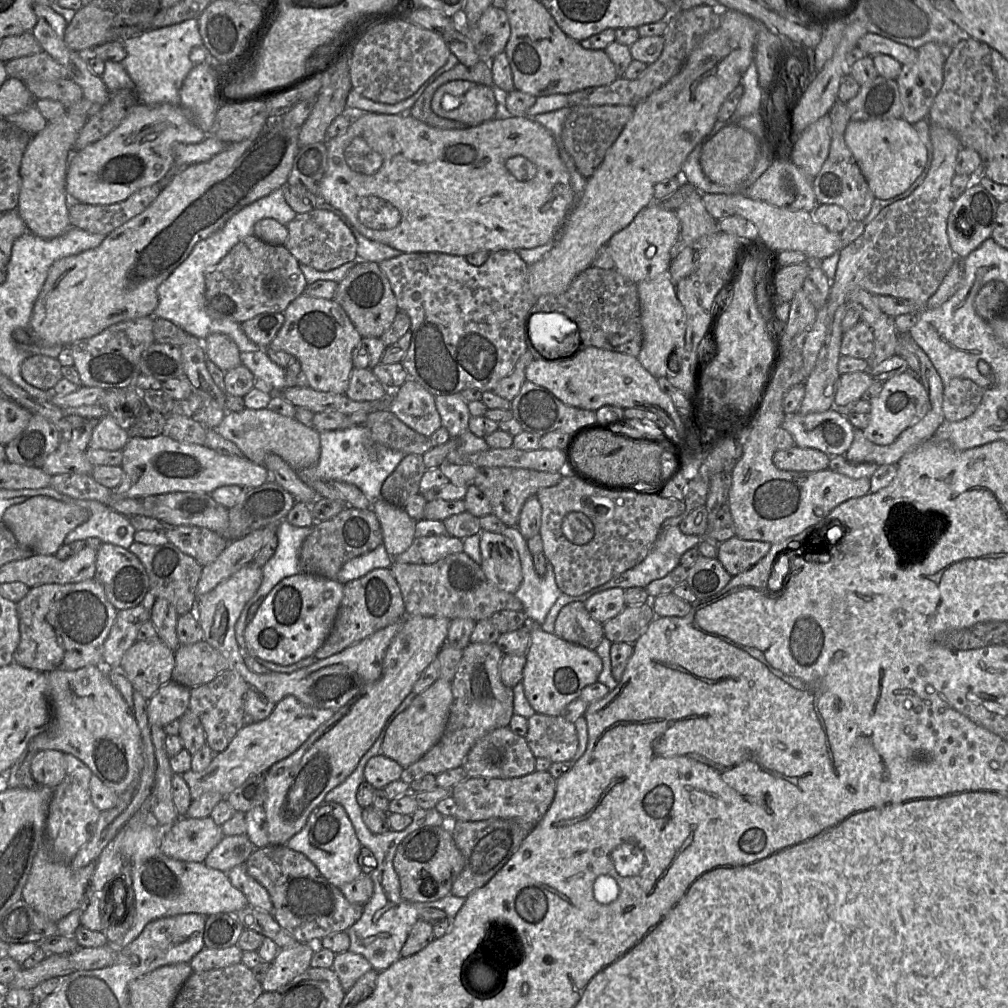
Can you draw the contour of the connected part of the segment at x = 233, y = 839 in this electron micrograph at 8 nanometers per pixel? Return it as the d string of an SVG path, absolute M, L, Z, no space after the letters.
M244 835L225 836L208 854L204 864L224 873L233 867L245 864L256 846Z

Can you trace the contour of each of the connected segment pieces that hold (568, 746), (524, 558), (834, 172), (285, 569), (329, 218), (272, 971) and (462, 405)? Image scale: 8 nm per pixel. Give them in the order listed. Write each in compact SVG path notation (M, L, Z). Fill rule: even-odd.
M535 713L527 718L526 742L536 758L546 758L551 762L571 760L578 747L578 735L574 723L563 716L550 716Z
M515 526L506 527L502 535L513 542L520 558L522 582L514 595L522 602L522 611L526 617L541 625L552 605L564 594L557 587L553 567L547 560L546 573L543 576L538 575L533 566L527 540L519 529Z
M837 100L828 112L831 119L831 144L828 157L813 179L813 189L819 204L835 204L847 210L852 220L863 221L869 214L875 196L845 141L850 122L847 103Z
M287 519L282 520L278 523L277 528L277 538L278 538L278 547L274 555L266 562L262 567L262 582L256 593L246 602L241 611L239 619L235 625L236 639L237 642L243 651L243 659L247 667L258 674L266 674L271 672L268 668L260 664L253 656L250 655L245 639L244 639L244 630L247 625L247 615L250 607L257 602L260 598L264 598L281 580L286 577L293 576L301 573L301 567L299 563L299 553L301 546L304 540L311 534L313 526L310 527L296 527L293 526Z
M314 209L297 214L287 225L284 247L298 260L319 271L330 271L357 258L357 241L350 229L331 211Z
M294 943L287 948L279 949L270 967L260 982L265 992L272 992L291 982L305 972L316 951L316 943Z
M461 394L435 396L435 405L441 424L447 429L450 439L458 438L462 432L468 430L471 415L468 403Z

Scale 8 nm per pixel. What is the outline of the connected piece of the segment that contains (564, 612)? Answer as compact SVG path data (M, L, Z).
M579 601L567 603L561 608L553 633L567 642L589 650L595 650L604 637L603 624L594 620L584 602Z

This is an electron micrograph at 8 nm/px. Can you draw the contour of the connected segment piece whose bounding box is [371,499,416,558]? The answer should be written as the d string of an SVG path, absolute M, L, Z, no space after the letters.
M383 499L372 503L382 529L383 545L387 553L396 557L405 552L415 539L415 524L403 508Z

